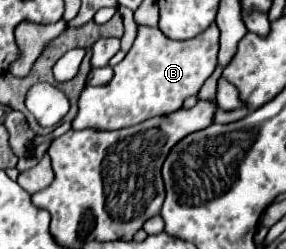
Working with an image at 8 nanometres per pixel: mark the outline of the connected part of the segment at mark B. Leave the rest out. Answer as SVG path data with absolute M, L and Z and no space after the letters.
M137 25L137 37L133 41L131 51L125 55L125 59L113 67L115 75L107 85L101 87L91 87L87 85L81 91L79 97L79 111L71 123L73 129L97 129L97 131L113 131L113 129L123 129L137 125L149 117L157 115L169 115L177 109L181 109L183 101L191 95L197 95L205 79L215 71L217 65L217 51L219 51L219 31L217 25L209 25L201 35L187 39L187 41L173 41L165 37L157 27L145 27Z

